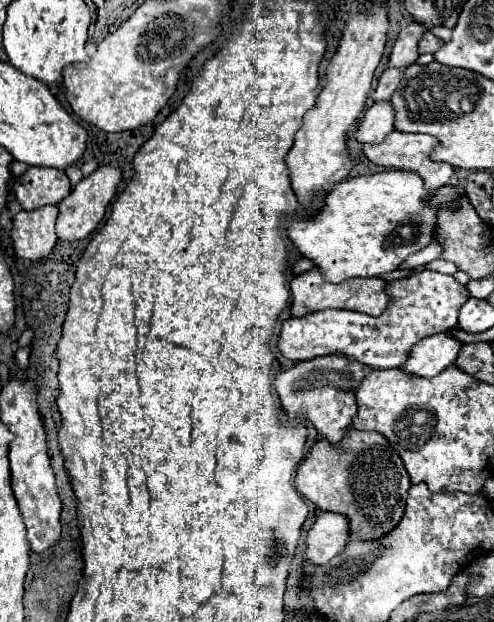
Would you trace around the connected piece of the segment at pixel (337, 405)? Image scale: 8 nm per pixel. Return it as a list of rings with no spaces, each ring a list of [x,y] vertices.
[[[342,355],[316,357],[312,361],[296,363],[288,371],[280,371],[272,385],[280,397],[282,409],[288,421],[304,423],[316,429],[316,439],[326,439],[328,443],[338,443],[344,435],[344,429],[350,425],[354,417],[354,387],[364,377],[364,369],[360,363],[348,361]]]

